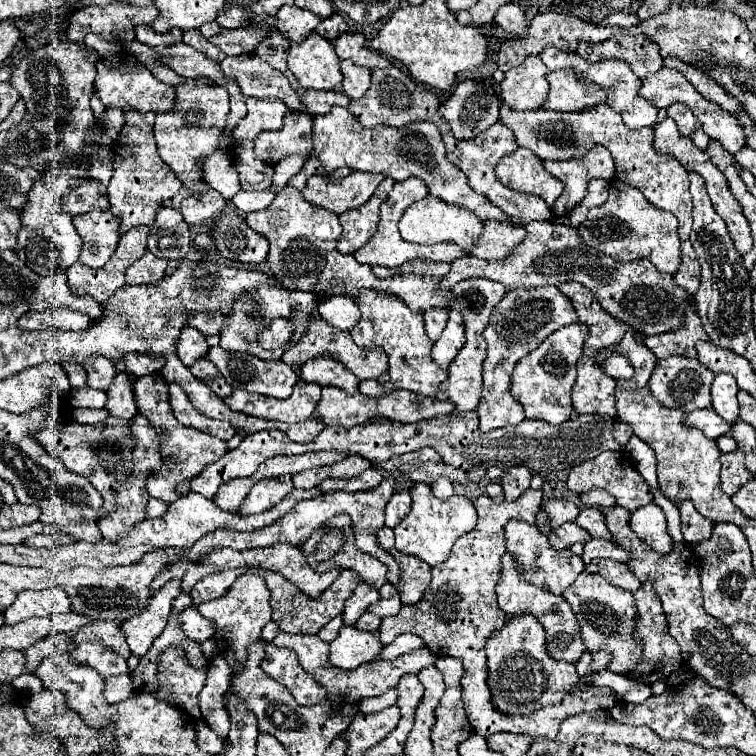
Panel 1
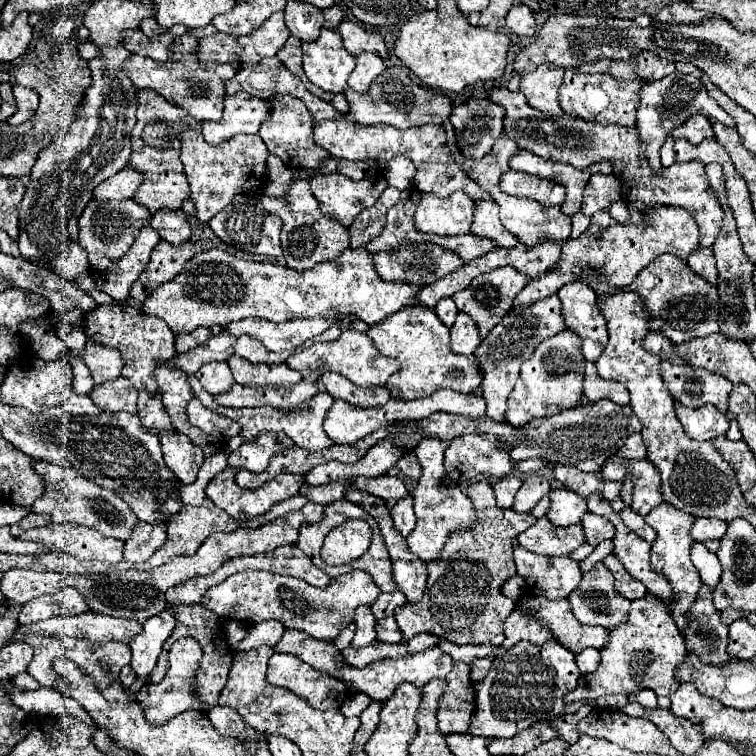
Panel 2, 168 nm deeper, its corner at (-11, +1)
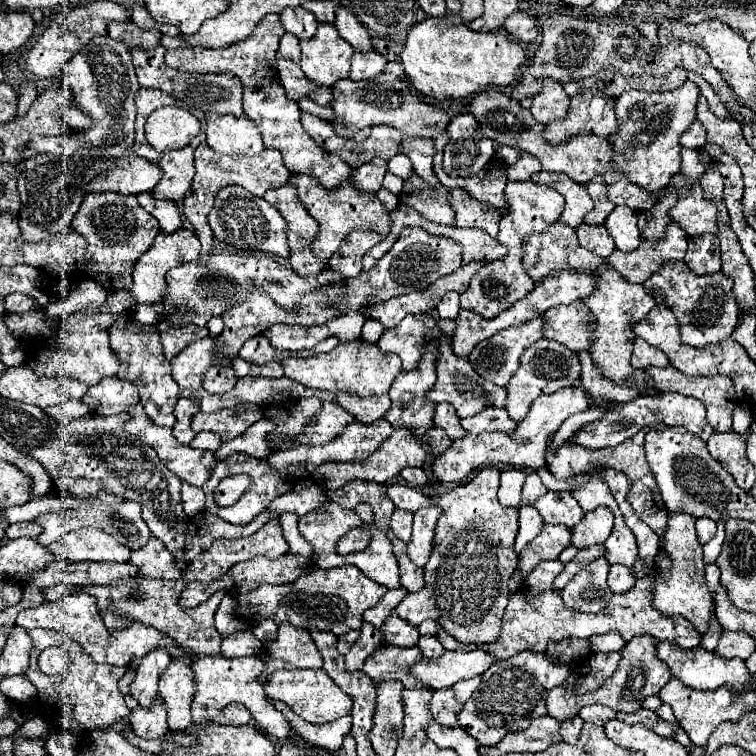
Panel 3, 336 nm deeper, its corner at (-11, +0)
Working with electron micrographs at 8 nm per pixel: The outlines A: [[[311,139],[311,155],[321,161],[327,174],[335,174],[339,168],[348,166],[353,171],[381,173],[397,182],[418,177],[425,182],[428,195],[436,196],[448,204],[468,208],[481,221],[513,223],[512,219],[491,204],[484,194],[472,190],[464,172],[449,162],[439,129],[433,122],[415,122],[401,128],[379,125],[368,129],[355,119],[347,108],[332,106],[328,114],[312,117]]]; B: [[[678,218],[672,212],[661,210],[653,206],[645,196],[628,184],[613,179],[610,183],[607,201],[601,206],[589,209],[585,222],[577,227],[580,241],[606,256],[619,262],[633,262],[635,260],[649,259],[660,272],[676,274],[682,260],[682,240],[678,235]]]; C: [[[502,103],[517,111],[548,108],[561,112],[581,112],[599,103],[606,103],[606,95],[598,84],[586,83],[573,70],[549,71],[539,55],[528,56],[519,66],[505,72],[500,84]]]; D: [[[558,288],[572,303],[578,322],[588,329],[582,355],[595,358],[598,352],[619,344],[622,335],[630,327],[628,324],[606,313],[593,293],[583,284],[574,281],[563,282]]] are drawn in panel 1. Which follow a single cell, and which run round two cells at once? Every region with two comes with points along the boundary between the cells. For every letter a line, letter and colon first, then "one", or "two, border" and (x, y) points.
A: one
B: one
C: two, border (550, 71), (546, 76), (549, 89), (543, 103), (544, 106)
D: one

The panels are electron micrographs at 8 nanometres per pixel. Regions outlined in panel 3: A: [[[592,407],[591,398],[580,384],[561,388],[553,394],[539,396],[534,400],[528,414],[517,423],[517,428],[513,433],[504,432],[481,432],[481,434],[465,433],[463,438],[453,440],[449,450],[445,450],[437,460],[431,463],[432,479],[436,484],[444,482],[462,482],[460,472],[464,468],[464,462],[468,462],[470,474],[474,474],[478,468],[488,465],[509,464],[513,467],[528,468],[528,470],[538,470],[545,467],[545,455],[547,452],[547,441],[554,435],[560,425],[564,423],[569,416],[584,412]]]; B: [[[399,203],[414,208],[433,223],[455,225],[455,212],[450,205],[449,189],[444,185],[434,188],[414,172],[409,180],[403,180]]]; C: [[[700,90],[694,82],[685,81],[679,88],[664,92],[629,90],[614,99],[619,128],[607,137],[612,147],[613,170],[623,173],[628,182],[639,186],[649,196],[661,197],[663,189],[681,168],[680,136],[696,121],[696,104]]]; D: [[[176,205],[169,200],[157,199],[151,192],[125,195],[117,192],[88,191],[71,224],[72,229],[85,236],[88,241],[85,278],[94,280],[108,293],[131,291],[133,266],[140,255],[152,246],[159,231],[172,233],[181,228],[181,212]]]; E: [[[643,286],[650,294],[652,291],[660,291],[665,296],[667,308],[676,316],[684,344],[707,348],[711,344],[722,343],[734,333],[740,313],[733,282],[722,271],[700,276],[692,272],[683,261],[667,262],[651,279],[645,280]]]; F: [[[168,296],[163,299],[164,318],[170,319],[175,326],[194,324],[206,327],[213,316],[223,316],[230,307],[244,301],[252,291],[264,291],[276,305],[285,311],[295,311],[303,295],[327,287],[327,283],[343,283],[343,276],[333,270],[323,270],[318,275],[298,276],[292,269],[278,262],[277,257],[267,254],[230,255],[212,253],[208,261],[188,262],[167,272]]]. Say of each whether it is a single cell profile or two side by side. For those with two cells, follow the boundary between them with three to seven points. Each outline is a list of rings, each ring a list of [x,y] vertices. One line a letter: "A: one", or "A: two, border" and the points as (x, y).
A: one
B: one
C: one
D: two, border (136, 195), (135, 198), (139, 205), (155, 219), (159, 230)
E: one
F: one

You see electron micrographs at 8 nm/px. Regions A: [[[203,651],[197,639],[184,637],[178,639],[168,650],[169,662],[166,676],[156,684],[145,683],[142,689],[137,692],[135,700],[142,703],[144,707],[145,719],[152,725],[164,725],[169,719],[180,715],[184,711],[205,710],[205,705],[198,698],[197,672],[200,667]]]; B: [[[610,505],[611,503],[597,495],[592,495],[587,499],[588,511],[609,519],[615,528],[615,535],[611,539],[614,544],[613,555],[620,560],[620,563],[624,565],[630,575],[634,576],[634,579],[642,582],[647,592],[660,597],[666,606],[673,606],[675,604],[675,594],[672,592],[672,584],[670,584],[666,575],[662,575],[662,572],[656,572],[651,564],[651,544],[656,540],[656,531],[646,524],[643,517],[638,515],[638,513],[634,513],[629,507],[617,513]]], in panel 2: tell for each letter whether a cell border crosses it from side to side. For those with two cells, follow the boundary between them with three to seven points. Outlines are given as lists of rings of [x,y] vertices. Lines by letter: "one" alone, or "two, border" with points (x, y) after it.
A: one
B: two, border (621, 512), (621, 520), (633, 532), (650, 544)

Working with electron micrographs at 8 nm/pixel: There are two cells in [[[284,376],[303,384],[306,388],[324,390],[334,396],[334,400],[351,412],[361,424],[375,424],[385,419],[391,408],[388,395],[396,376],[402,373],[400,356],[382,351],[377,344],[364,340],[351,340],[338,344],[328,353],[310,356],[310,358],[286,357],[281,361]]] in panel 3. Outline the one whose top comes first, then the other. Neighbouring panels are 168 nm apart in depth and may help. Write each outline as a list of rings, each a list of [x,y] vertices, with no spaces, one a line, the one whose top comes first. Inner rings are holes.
[[[351,340],[338,344],[328,353],[310,356],[310,358],[286,357],[281,361],[284,376],[303,384],[306,388],[324,390],[331,395],[339,392],[361,397],[388,394],[396,376],[402,373],[400,356],[382,351],[377,344],[364,340]]]
[[[339,392],[334,396],[334,400],[344,407],[347,412],[351,412],[355,420],[367,425],[385,419],[385,414],[391,408],[391,398],[388,394],[361,397]]]

